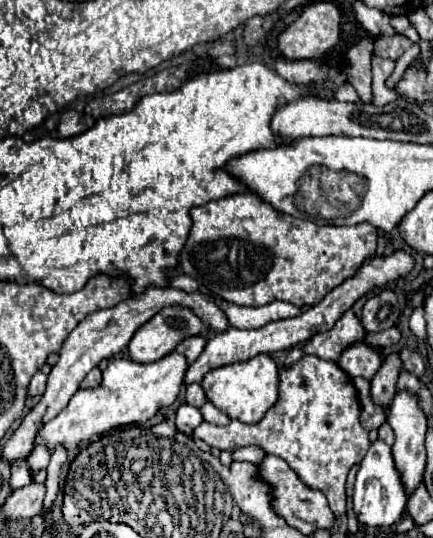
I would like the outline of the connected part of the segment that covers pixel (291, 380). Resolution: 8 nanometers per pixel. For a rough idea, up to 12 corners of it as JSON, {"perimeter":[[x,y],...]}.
{"perimeter":[[311,354],[279,370],[259,422],[201,422],[219,450],[261,446],[345,514],[371,444],[353,380]]}

